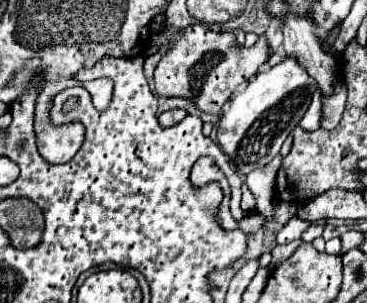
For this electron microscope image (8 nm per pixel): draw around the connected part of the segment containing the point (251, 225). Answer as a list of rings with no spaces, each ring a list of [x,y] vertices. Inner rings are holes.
[[[253,213],[253,215],[243,217],[241,221],[235,221],[235,229],[237,229],[237,227],[241,227],[247,235],[251,235],[251,233],[255,233],[255,231],[261,227],[261,223],[263,223],[263,221],[265,221],[265,219],[263,219],[263,215]]]

